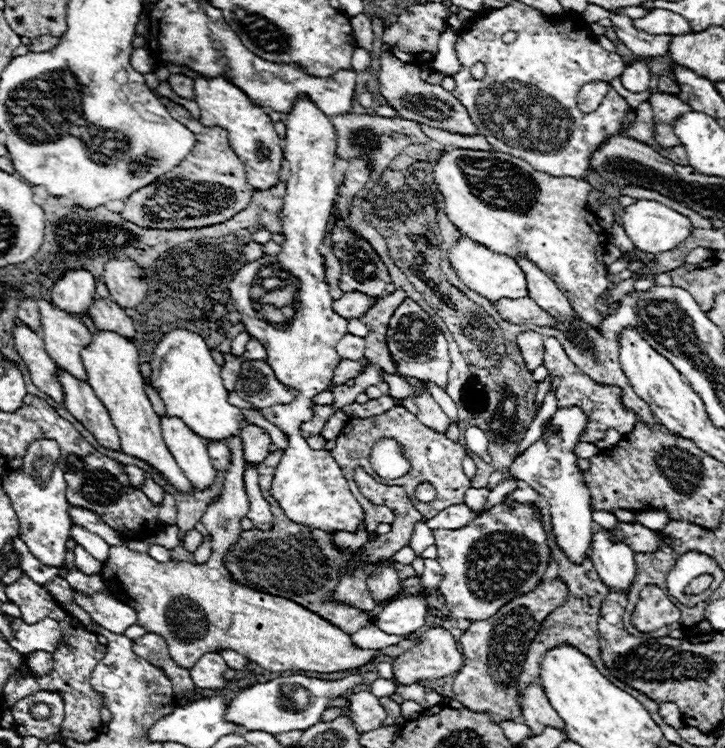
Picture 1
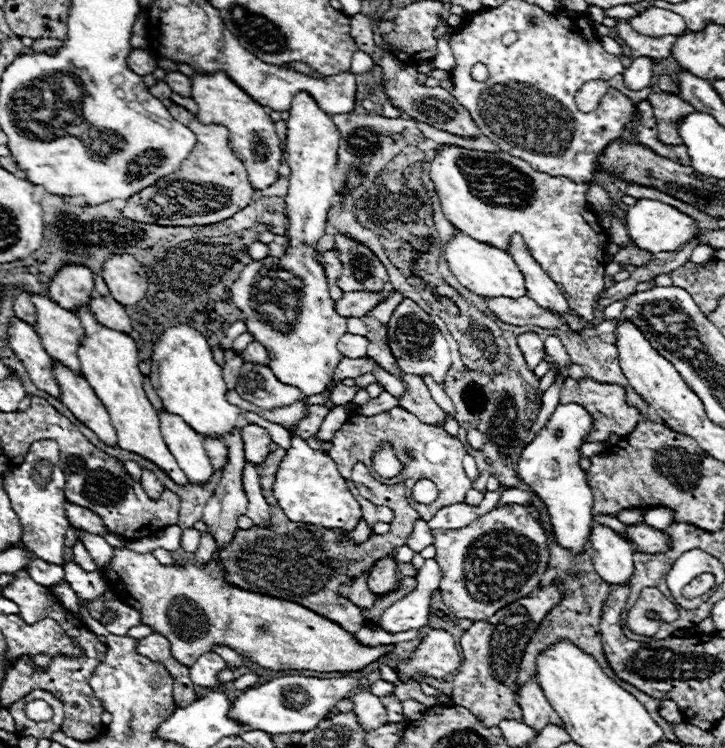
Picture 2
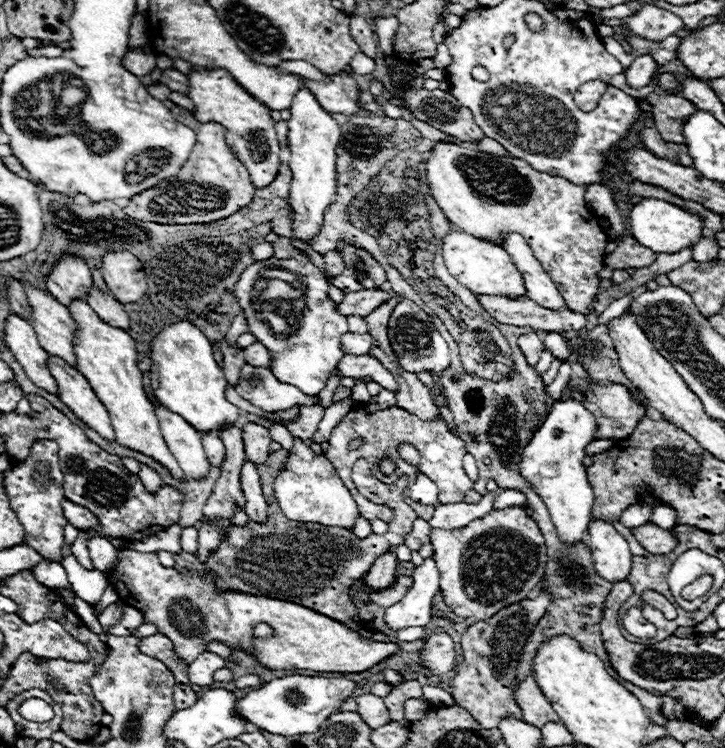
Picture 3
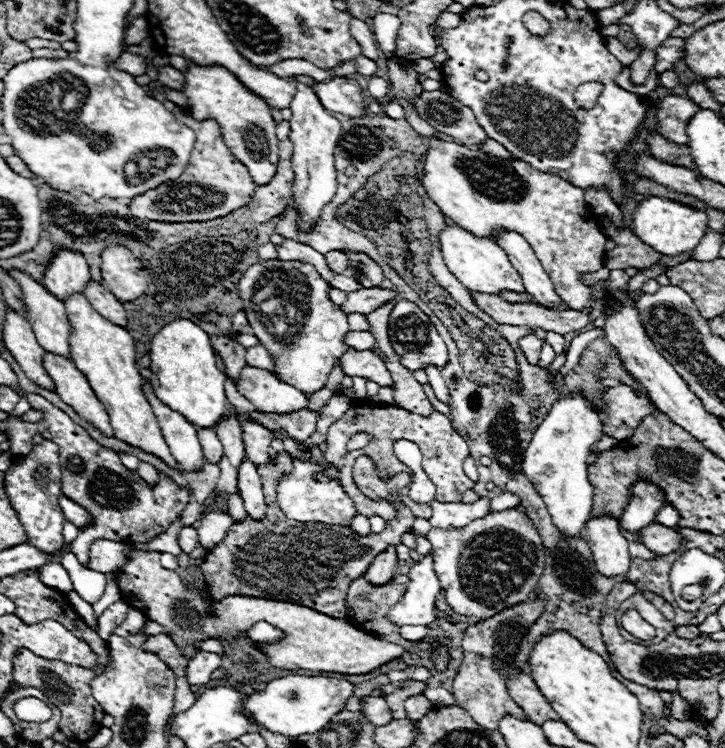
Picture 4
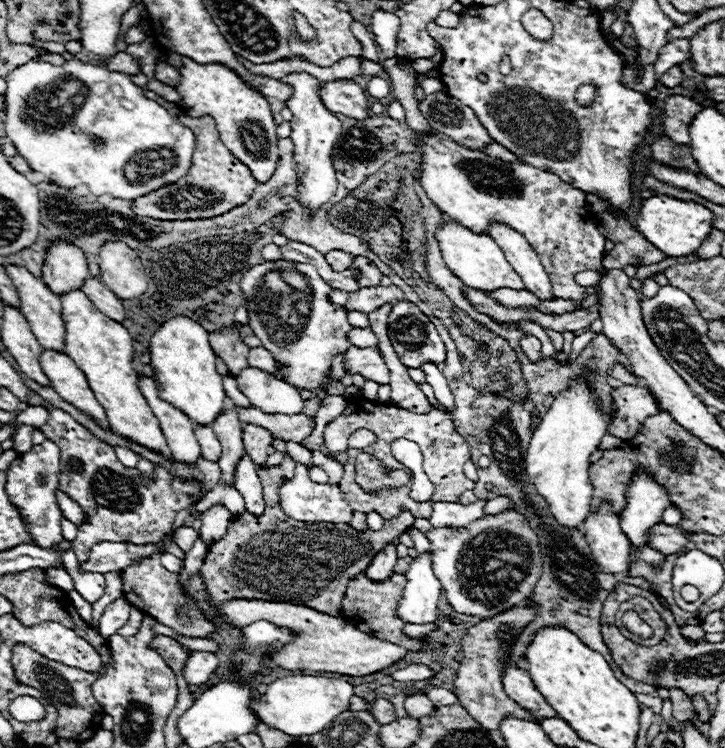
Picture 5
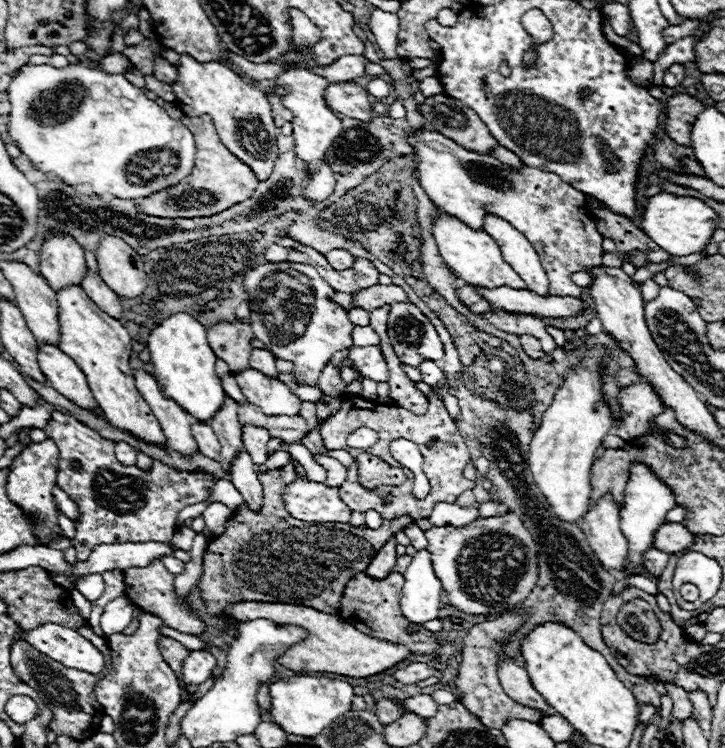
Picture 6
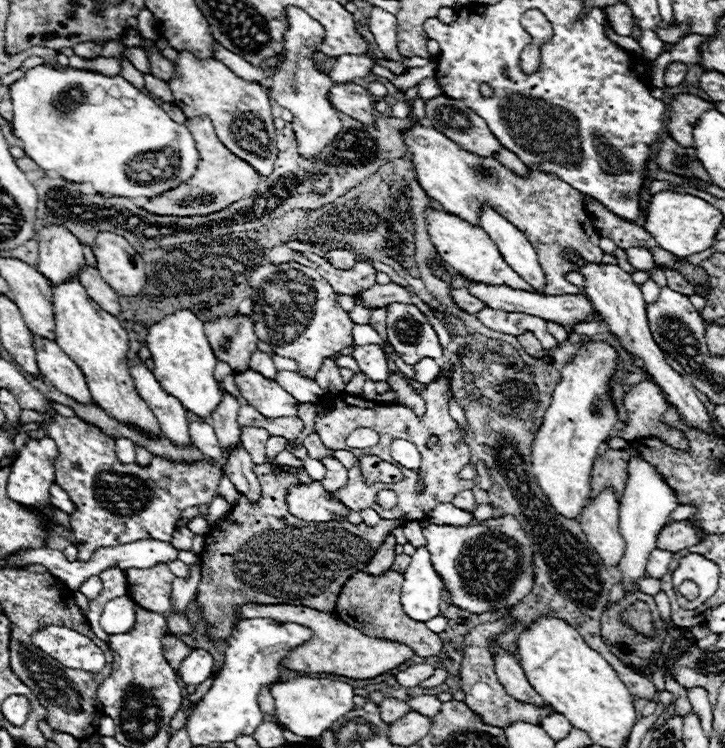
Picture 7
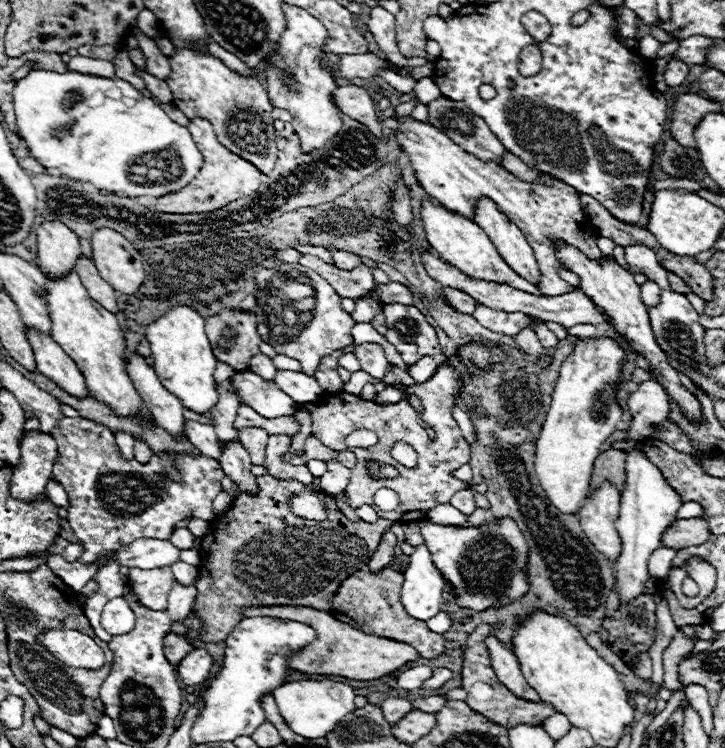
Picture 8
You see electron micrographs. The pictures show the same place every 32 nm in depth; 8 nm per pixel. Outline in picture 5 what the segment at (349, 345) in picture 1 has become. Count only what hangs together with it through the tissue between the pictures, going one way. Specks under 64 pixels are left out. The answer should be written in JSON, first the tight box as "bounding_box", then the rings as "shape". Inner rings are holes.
{"bounding_box":[348,328,378,348],"shape":[[[366,328],[366,330],[352,330],[352,332],[348,334],[348,340],[350,340],[350,344],[356,346],[356,348],[370,348],[370,346],[376,346],[376,344],[378,344],[370,328]]]}

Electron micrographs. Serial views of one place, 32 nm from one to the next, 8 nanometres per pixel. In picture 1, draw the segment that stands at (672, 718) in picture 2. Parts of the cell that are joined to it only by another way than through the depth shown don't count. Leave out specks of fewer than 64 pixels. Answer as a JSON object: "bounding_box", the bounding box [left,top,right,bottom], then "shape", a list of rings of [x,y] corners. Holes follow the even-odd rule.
{"bounding_box":[660,702,682,730],"shape":[[[666,702],[666,704],[660,704],[660,718],[668,724],[668,726],[672,726],[674,730],[678,730],[678,728],[682,728],[682,714],[680,714],[680,710],[676,708],[676,704],[674,702]]]}

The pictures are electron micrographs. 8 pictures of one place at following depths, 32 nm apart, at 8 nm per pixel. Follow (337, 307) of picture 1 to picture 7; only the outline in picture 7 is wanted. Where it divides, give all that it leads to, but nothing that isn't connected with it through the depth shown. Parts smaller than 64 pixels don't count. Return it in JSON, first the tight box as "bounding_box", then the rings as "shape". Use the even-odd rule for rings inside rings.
{"bounding_box":[356,282,410,308],"shape":[[[390,282],[390,284],[376,284],[376,286],[368,288],[368,290],[364,290],[362,294],[358,294],[356,302],[362,302],[368,308],[374,308],[374,306],[380,308],[380,306],[388,306],[392,302],[408,304],[410,302],[410,294],[402,286],[398,286],[394,282]]]}

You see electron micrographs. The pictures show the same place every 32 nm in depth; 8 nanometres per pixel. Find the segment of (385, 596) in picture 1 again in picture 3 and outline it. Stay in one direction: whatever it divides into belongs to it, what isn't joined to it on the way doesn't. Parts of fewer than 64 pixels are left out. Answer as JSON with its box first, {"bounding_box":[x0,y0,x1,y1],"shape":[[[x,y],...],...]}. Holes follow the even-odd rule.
{"bounding_box":[366,550,396,590],"shape":[[[390,550],[388,554],[382,554],[380,558],[376,558],[376,562],[372,564],[372,568],[366,574],[366,584],[372,590],[384,590],[390,588],[396,582],[396,554]]]}

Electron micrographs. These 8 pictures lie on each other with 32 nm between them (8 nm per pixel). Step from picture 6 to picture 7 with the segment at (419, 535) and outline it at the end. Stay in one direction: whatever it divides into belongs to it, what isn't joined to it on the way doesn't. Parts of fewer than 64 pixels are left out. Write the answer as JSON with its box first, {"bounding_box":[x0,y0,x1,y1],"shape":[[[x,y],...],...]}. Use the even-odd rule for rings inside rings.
{"bounding_box":[404,522,426,544],"shape":[[[408,522],[404,526],[404,534],[406,534],[406,538],[408,538],[410,544],[426,544],[426,538],[424,538],[422,528],[420,528],[418,522]]]}

